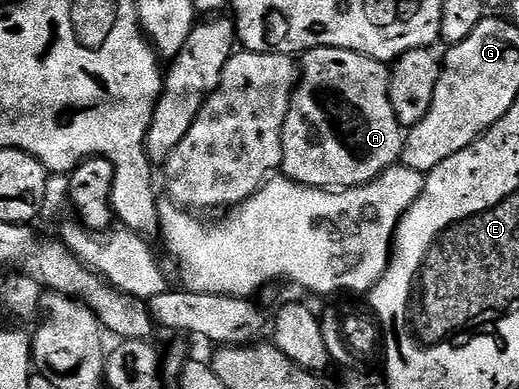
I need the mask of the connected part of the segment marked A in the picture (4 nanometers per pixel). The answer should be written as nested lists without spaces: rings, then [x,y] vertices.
[[[319,48],[304,53],[302,75],[284,123],[283,175],[307,188],[343,190],[368,184],[388,168],[397,167],[404,154],[406,132],[400,127],[390,102],[389,75],[389,69],[381,61],[354,50]]]

